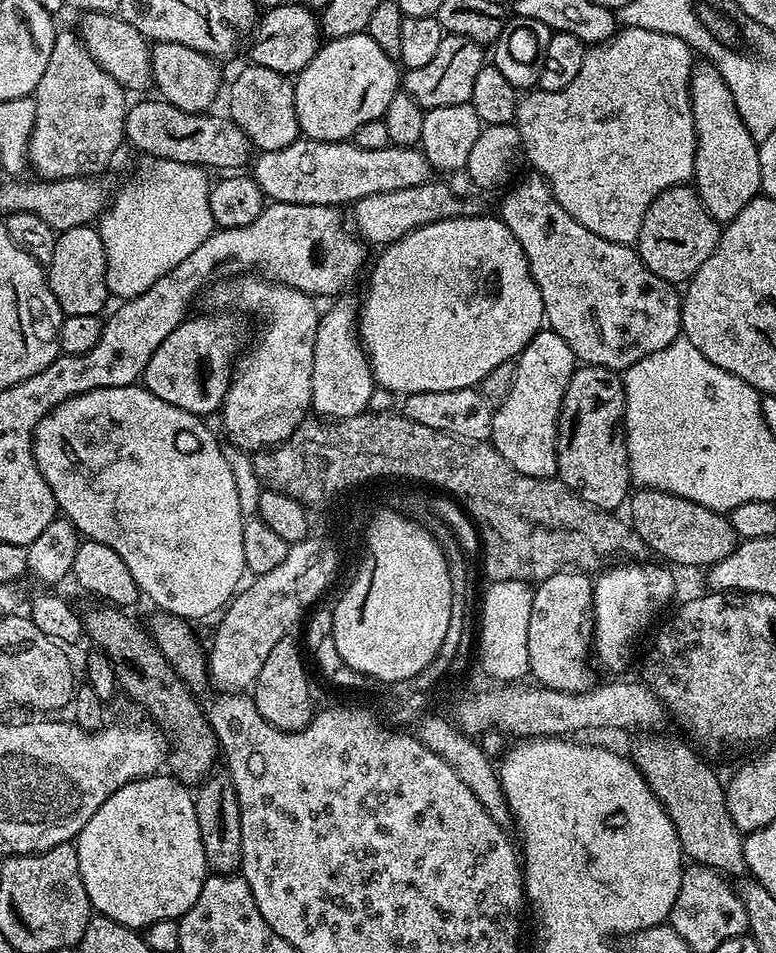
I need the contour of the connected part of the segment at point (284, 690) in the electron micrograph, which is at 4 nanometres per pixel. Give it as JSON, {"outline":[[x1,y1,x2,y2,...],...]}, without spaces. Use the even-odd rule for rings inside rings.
{"outline":[[295,635,282,637,274,650,270,650,256,683,250,689,254,706,258,706,258,714,266,718,283,732,301,732,309,724,314,715,312,708,312,688,308,685,308,668,304,665,304,656,296,645]]}

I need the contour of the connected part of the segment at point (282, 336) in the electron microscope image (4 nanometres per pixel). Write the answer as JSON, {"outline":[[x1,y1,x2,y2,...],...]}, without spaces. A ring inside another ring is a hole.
{"outline":[[255,274,245,275,225,288,228,289,220,296,222,303,233,304,244,312,260,312,265,320,264,333,239,359,222,405,227,439,243,452,255,454,283,444,309,415,314,346,321,313,316,312,317,301,313,297]]}

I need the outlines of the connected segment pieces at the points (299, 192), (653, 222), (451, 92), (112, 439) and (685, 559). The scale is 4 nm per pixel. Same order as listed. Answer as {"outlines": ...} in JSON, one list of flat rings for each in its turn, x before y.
{"outlines":[[[297,138,282,150,260,152,251,161,250,175,258,182,269,201,278,204,313,204,314,206,351,206,370,194,386,194,386,190,406,190,406,186,422,186,433,179,434,169,419,147,362,150,355,142,310,140]],[[679,184,658,194,658,198,650,202,634,247,640,253,642,262,651,272,658,274,658,278,667,284,680,286,691,280,698,266,714,254,721,231,721,225,706,210,695,187]],[[445,34,438,46,438,54,434,54,431,62,426,62,426,66,407,69,403,73,402,90,426,110,438,106,466,104,474,94,474,81,478,78,478,70,482,70,485,63,485,49,476,40]],[[131,384,117,388,95,388,86,394,71,396,69,400,40,417,32,432,32,457,54,494,57,509,76,527,81,537,102,542,102,546,110,546,110,550,114,550,114,554,118,554,118,558,126,562,126,570,134,574,134,582,140,587,141,593,145,597,149,596,160,607,161,613,179,616,181,620,189,622,197,622,203,616,215,617,236,595,241,587,240,579,246,576,242,558,242,530,246,517,242,514,242,506,238,504,234,470,230,470,230,462,226,462,221,441,216,441,215,434,204,423,193,412,170,406,170,402,162,402,162,398,154,395,149,388]],[[657,488,633,491,630,496,631,504,630,523,642,538,645,549,649,553,657,552,661,556,657,557,669,565,681,564,684,568,707,570,722,562,722,558,736,549,738,537,731,519,725,513,711,512,698,502,690,502]]]}

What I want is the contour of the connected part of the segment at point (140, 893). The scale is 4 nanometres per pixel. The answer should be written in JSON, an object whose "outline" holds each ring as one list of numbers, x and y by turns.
{"outline":[[171,774,131,780,126,786,114,790,114,794,110,794,110,798,94,810,94,818,82,826,74,843,82,886,86,886,93,913,114,918,114,922,122,922,122,926,137,930,148,928,154,922,179,920,186,910,190,910,190,906,194,906,194,902,198,902,204,878,210,872,202,850,202,834,198,834,198,814,193,793,189,785,180,783]]}

